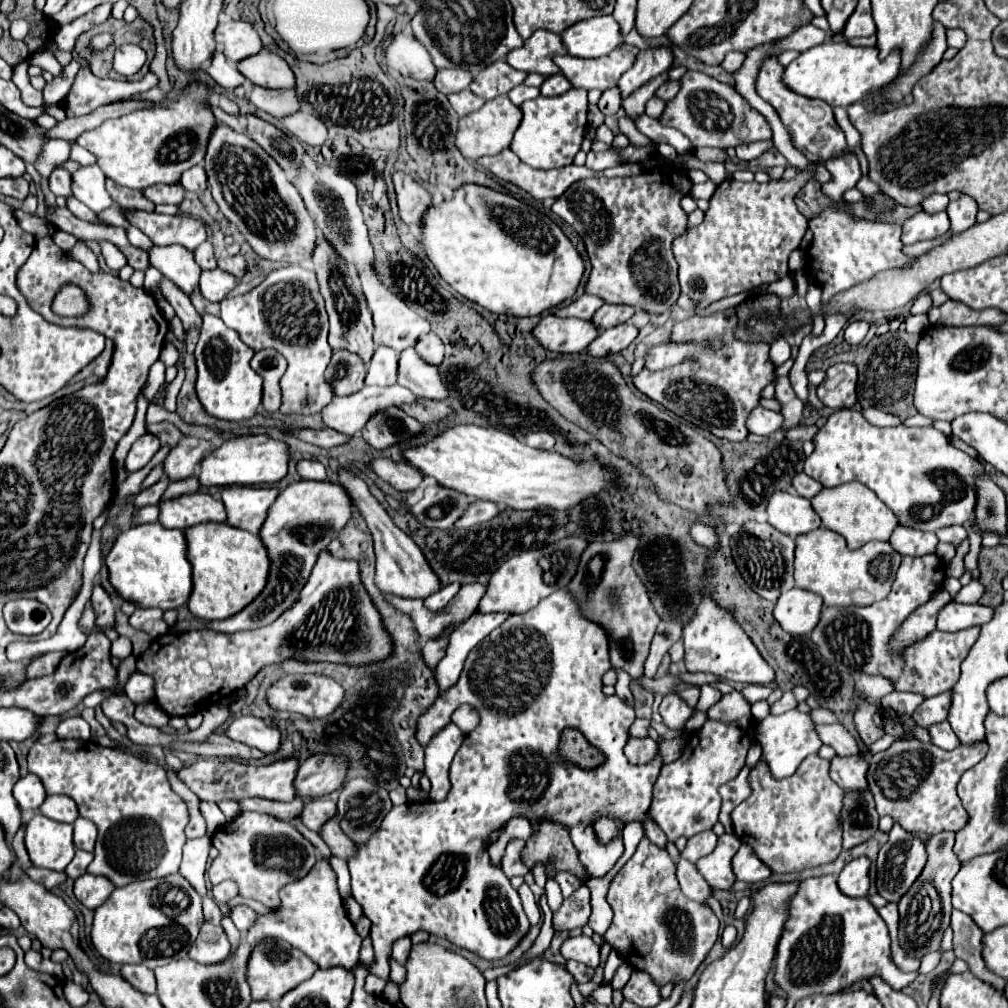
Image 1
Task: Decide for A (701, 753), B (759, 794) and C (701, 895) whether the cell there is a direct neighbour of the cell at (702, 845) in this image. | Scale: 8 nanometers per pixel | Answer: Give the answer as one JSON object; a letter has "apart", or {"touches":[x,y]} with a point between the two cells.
{"A":{"touches":[699,833]},"B":"apart","C":{"touches":[688,859]}}

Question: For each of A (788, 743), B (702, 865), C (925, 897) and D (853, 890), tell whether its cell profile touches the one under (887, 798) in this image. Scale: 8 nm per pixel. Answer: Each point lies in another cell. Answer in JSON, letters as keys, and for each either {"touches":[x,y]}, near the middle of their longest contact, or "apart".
{"A":"apart","B":"apart","C":{"touches":[943,831]},"D":"apart"}

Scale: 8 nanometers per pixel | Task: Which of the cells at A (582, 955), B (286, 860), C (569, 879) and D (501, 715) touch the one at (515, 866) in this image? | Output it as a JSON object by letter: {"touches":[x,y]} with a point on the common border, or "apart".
{"A":"apart","B":"apart","C":"apart","D":{"touches":[503,873]}}

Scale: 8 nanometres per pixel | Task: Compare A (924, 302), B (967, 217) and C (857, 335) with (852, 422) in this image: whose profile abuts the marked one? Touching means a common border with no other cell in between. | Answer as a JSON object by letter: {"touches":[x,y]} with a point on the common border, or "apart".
{"A":"apart","B":"apart","C":"apart"}

